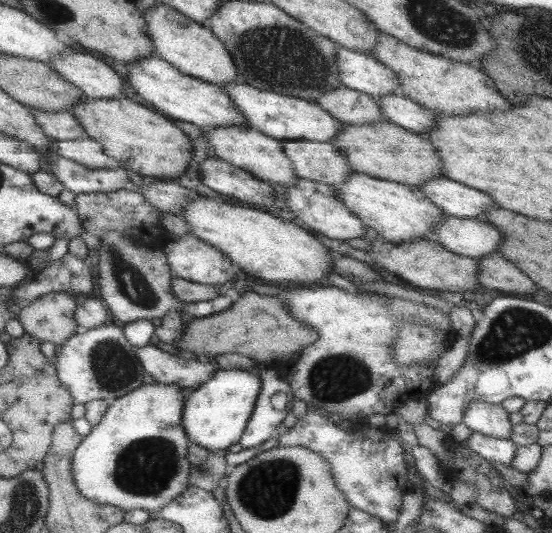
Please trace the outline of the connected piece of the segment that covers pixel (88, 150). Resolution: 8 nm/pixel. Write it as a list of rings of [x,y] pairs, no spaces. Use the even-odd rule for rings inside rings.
[[[92,138],[55,140],[55,142],[56,153],[60,157],[71,159],[80,165],[94,169],[104,168],[109,161],[102,144]]]

